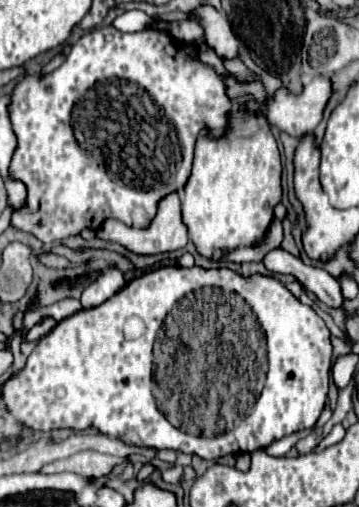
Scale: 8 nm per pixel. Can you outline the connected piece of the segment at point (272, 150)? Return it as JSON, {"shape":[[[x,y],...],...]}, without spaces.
{"shape":[[[233,109],[229,113],[229,127],[223,137],[211,137],[207,129],[203,129],[195,143],[195,161],[193,171],[183,187],[181,209],[183,223],[189,229],[189,239],[195,243],[197,251],[203,257],[211,257],[215,249],[237,249],[255,243],[261,239],[273,219],[273,207],[281,201],[281,159],[277,141],[263,117],[259,113],[251,113],[249,109]]]}

